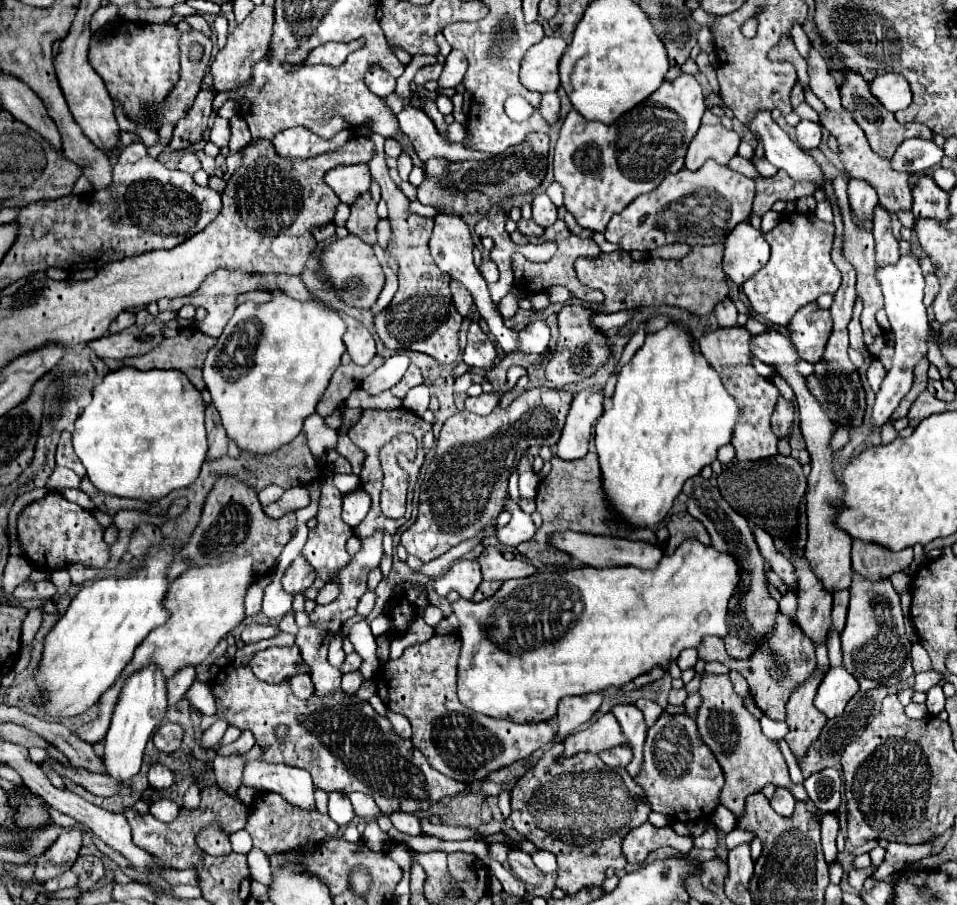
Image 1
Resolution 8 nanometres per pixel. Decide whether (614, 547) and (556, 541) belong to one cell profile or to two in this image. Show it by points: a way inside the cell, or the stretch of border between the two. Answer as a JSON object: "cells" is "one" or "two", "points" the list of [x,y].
{"cells":"one","points":[[566,544]]}

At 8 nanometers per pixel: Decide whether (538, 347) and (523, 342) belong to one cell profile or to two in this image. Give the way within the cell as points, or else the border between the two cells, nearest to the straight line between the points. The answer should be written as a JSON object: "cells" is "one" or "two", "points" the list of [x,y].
{"cells":"one","points":[[531,342]]}

